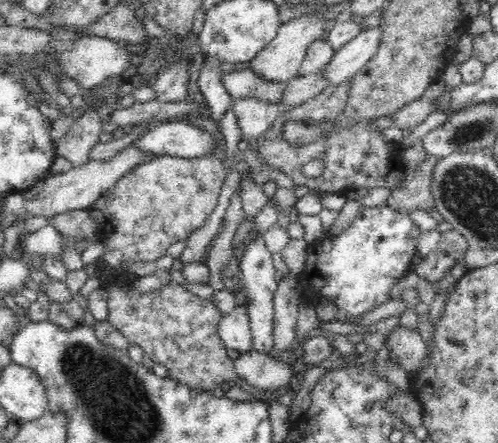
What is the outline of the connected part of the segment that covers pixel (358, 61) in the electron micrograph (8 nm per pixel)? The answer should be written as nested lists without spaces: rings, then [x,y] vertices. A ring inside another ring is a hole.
[[[380,25],[366,29],[360,36],[341,46],[333,60],[324,68],[329,73],[331,85],[338,86],[344,80],[352,79],[376,54],[382,42]]]

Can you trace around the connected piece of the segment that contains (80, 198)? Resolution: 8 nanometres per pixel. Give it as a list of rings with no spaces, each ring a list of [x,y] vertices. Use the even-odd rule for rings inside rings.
[[[138,145],[125,147],[117,152],[110,160],[90,160],[86,161],[83,165],[73,166],[67,172],[55,174],[50,178],[43,180],[44,189],[34,196],[31,200],[24,198],[22,193],[10,194],[5,198],[7,208],[4,209],[4,228],[9,228],[16,222],[16,220],[24,219],[28,213],[43,217],[54,217],[72,210],[86,209],[94,202],[97,202],[104,194],[111,189],[114,189],[115,184],[126,174],[130,174],[132,170],[154,160],[158,154],[152,151],[144,151]]]

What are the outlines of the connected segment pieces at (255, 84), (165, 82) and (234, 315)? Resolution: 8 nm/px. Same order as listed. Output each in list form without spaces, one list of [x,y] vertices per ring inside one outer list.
[[[248,68],[240,72],[225,74],[224,85],[234,101],[244,98],[260,98],[267,102],[280,104],[285,98],[289,82],[267,80]]]
[[[186,60],[168,66],[154,84],[156,100],[159,102],[176,102],[185,100],[190,86],[190,62]]]
[[[240,305],[230,314],[225,314],[220,324],[221,338],[226,347],[246,352],[253,345],[250,317],[247,308]]]

